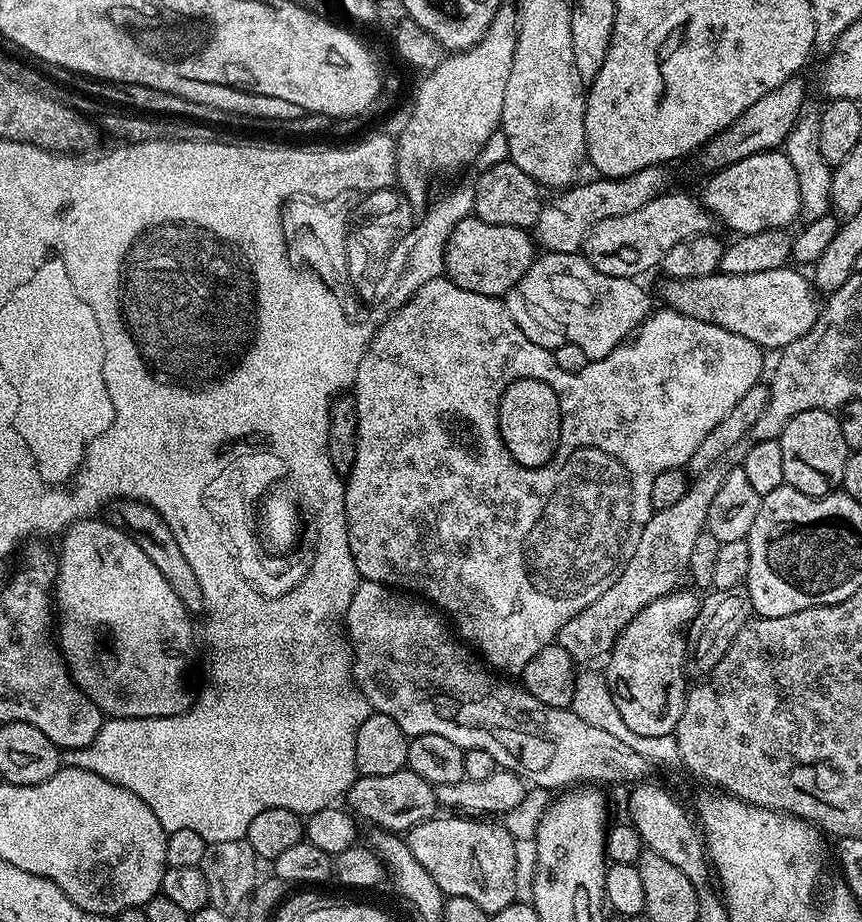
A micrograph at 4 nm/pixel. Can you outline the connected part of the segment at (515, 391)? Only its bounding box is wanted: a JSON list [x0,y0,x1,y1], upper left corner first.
[499,379,561,468]

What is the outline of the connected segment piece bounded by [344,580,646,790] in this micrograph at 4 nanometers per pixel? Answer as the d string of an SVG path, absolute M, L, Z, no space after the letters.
M360 580L354 590L354 598L350 598L344 622L346 635L358 661L358 683L368 697L369 705L375 711L394 718L394 722L398 722L410 738L422 734L442 734L442 738L450 738L450 742L459 748L486 750L486 754L490 754L501 769L515 772L529 785L547 790L568 790L587 784L624 784L627 780L640 782L645 779L646 761L638 749L626 746L626 742L614 738L614 734L607 730L590 726L590 722L582 722L578 714L567 708L555 708L538 702L538 698L531 696L519 683L507 684L499 680L504 678L485 667L457 639L445 617L423 599L387 588L378 582Z

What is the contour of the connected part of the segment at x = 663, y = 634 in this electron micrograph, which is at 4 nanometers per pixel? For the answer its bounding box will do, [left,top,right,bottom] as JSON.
[606,591,701,736]

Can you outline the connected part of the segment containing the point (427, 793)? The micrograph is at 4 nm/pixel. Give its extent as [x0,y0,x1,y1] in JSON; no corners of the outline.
[347,767,438,834]

